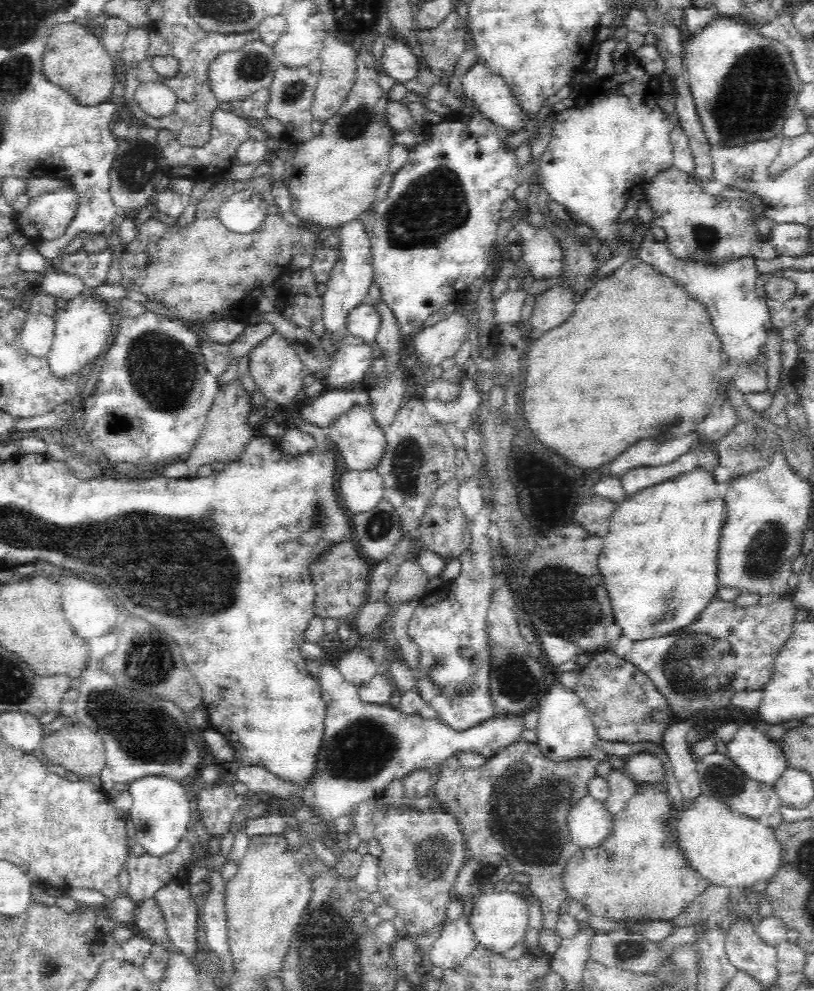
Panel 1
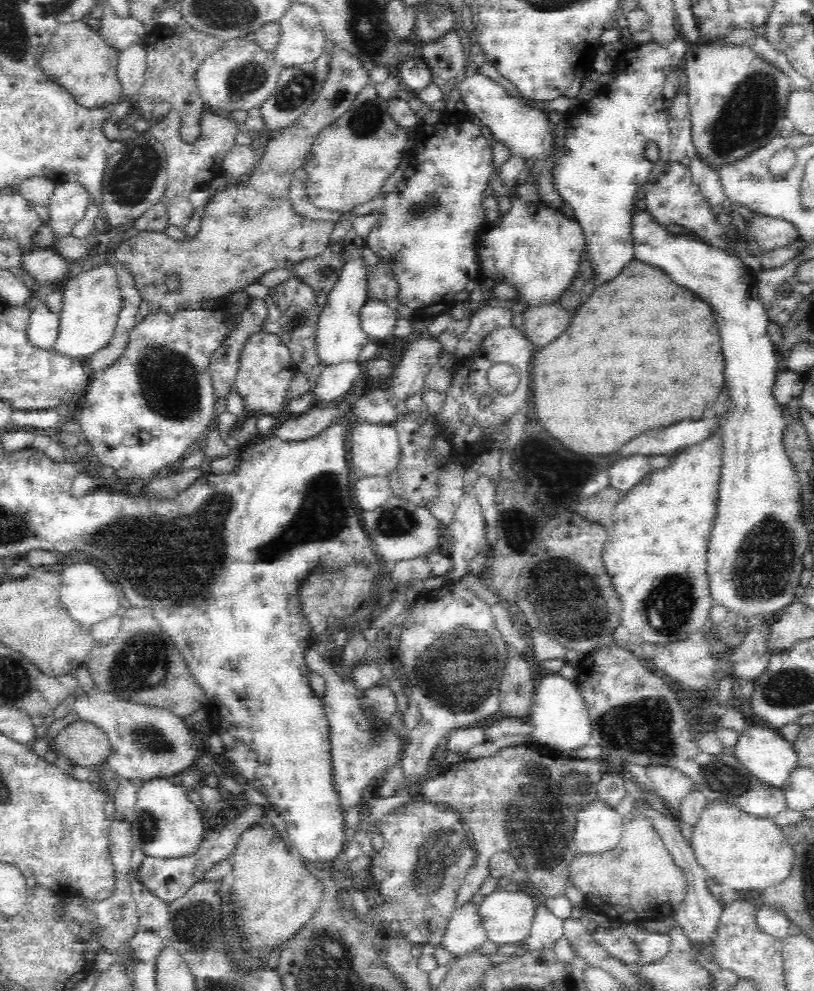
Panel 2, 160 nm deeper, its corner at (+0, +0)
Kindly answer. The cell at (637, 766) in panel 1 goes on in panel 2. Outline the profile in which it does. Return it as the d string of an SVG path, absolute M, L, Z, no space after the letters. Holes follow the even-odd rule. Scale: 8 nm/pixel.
M648 764L646 774L654 786L654 794L661 799L668 812L678 815L684 796L695 788L695 784L680 770L661 766L660 764Z

